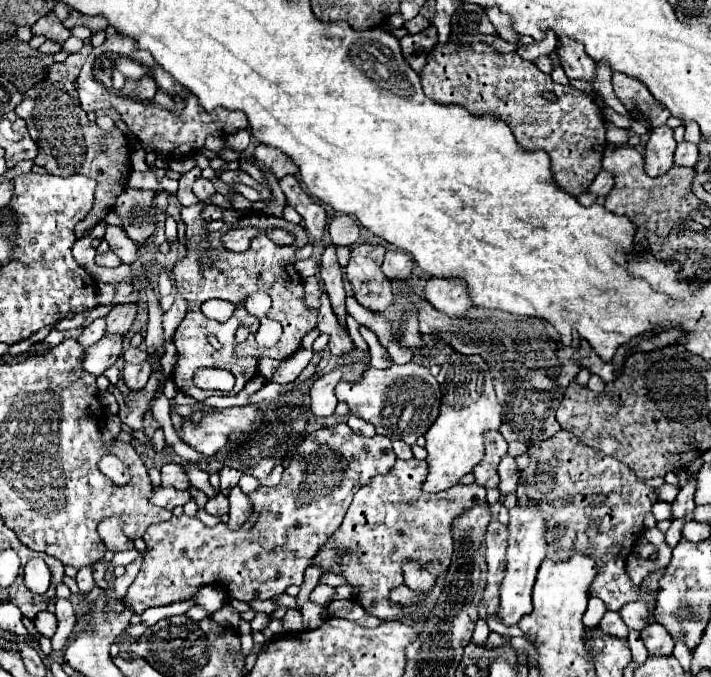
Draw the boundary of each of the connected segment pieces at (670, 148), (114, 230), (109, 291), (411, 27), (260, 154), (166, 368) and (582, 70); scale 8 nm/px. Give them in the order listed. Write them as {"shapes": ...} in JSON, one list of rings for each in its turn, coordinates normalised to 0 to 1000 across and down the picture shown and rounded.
{"shapes":[[[[927,186],[916,195],[910,219],[907,219],[907,254],[916,263],[935,257],[947,245],[949,216],[952,210],[941,186]]],[[[150,334],[148,337],[148,349],[145,349],[153,360],[153,366],[170,381],[173,390],[187,390],[193,384],[193,363],[179,352],[179,349],[167,349],[167,337],[165,334]]],[[[138,418],[135,437],[139,451],[150,451],[158,446],[162,437],[162,425],[150,418]]],[[[584,24],[581,30],[572,30],[572,32],[570,32],[570,41],[572,41],[575,50],[586,50],[586,47],[598,44],[601,38],[603,38],[603,30],[595,27],[595,24]]],[[[364,213],[364,216],[359,219],[359,233],[367,236],[367,239],[373,239],[373,245],[381,248],[390,263],[398,263],[398,260],[404,260],[404,257],[415,257],[415,254],[418,254],[415,239],[412,239],[404,227],[392,225],[392,222],[384,219],[384,216]]],[[[235,502],[235,508],[232,508],[232,523],[229,523],[229,529],[226,529],[226,544],[229,544],[229,549],[232,549],[235,555],[241,555],[246,538],[249,538],[249,517],[246,517],[243,502]]],[[[783,56],[783,80],[789,89],[789,97],[800,115],[809,118],[826,118],[834,121],[837,115],[837,92],[823,83],[823,74],[809,59]]]]}

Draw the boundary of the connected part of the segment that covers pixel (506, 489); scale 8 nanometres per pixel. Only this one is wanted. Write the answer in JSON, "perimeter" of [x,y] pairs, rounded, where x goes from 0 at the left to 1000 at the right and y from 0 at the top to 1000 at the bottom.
{"perimeter":[[[710,674],[699,691],[699,700],[702,700],[702,727],[705,733],[713,733],[719,727],[724,727],[727,721],[727,712],[730,712],[730,703],[727,703],[727,685],[722,677]]]}

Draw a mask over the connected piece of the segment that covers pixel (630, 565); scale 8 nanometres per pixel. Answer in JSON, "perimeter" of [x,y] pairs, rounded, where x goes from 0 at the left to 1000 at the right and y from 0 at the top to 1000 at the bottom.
{"perimeter":[[[887,818],[882,824],[882,848],[887,851],[890,863],[902,863],[904,854],[910,848],[916,848],[918,842],[924,842],[924,833],[918,827],[910,827],[910,824],[902,824],[899,818]]]}

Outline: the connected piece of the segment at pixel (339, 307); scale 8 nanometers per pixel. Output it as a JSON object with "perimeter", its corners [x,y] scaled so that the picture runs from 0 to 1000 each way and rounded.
{"perimeter":[[[460,363],[451,378],[451,414],[457,422],[457,431],[468,449],[468,458],[477,470],[477,476],[485,482],[485,428],[482,428],[482,402],[474,387],[471,363]]]}

